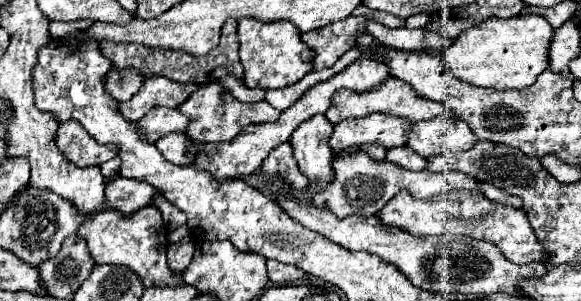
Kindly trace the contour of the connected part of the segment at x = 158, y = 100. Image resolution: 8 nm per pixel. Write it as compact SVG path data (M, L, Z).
M151 76L145 80L143 90L139 90L135 98L119 104L119 110L127 120L137 122L151 108L157 106L179 108L187 100L187 96L191 96L195 90L199 90L199 84L179 84L163 76Z

